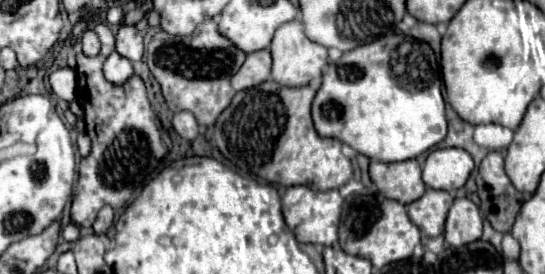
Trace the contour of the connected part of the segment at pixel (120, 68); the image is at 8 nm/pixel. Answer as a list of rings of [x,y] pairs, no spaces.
[[[112,52],[106,58],[106,62],[104,62],[104,76],[106,76],[106,80],[110,80],[114,84],[122,84],[132,74],[134,74],[132,62],[130,60],[124,60],[124,56],[120,56],[118,52]]]

